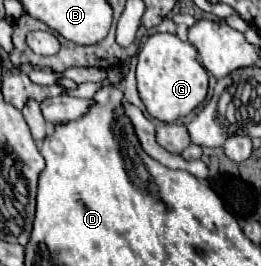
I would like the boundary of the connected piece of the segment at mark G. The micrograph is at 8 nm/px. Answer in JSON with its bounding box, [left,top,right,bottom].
[137,34,209,122]

